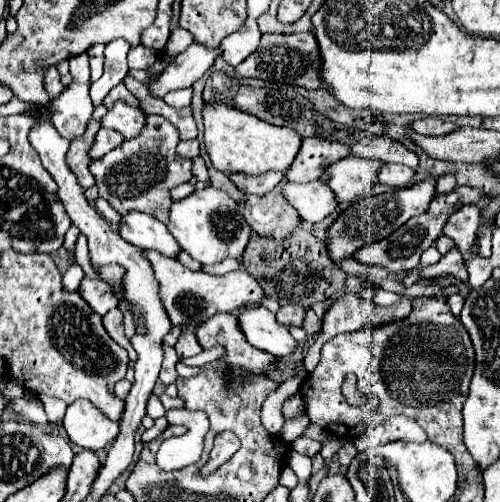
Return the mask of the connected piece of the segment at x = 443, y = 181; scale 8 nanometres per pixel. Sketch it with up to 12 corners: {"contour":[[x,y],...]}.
{"contour":[[442,175],[436,181],[436,195],[456,187],[454,175]]}

